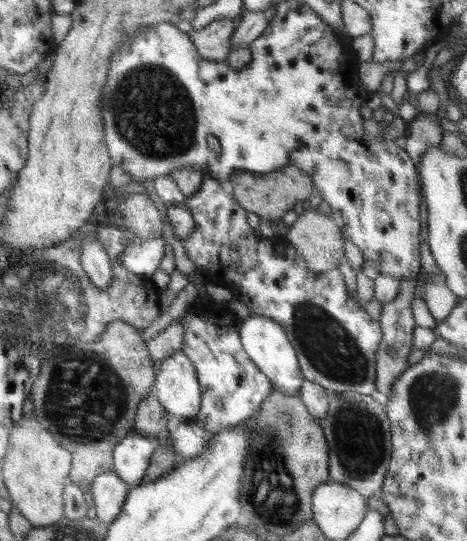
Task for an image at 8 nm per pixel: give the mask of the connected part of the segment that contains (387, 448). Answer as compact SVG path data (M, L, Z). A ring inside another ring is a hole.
M356 392L330 393L329 411L324 420L319 423L323 430L329 451L329 477L348 488L354 489L364 499L379 494L383 487L393 446L391 443L391 424L386 413L386 406L378 396L369 396Z

